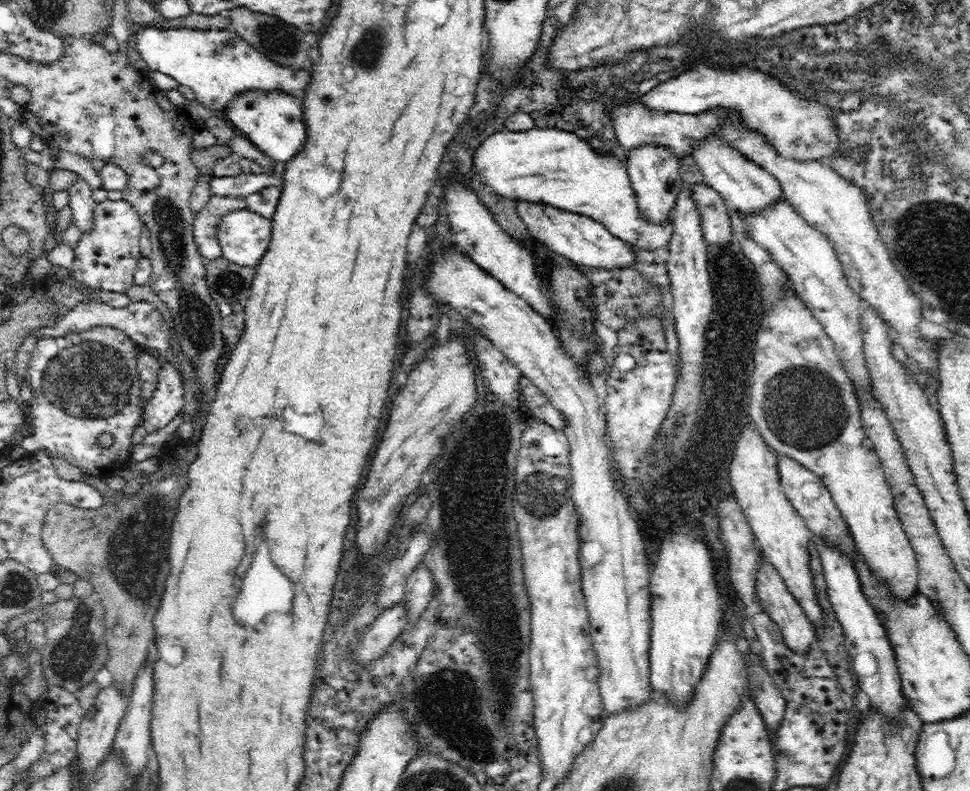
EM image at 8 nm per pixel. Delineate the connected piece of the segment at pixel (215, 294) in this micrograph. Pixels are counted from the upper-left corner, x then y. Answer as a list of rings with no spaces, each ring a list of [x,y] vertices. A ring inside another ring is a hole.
[[[226,258],[204,260],[206,284],[212,299],[229,305],[246,304],[250,298],[250,287],[256,274],[255,268],[241,266]]]

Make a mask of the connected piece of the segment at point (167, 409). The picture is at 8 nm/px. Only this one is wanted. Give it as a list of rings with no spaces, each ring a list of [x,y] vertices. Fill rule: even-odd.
[[[168,360],[161,364],[153,395],[144,402],[141,425],[148,433],[164,428],[184,406],[181,372]]]

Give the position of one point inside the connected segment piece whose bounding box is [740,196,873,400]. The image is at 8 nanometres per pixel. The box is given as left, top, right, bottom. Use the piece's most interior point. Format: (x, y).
(808, 258)

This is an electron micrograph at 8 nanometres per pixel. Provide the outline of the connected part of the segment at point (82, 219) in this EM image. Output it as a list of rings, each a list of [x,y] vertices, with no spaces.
[[[82,178],[78,179],[68,190],[69,206],[72,210],[72,220],[83,234],[93,227],[93,208],[96,202],[92,199],[92,189]]]

